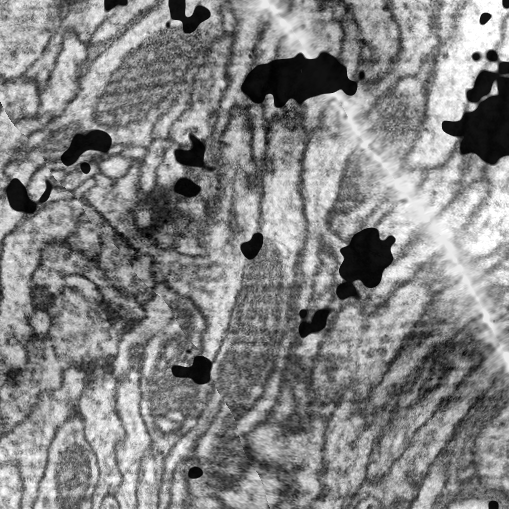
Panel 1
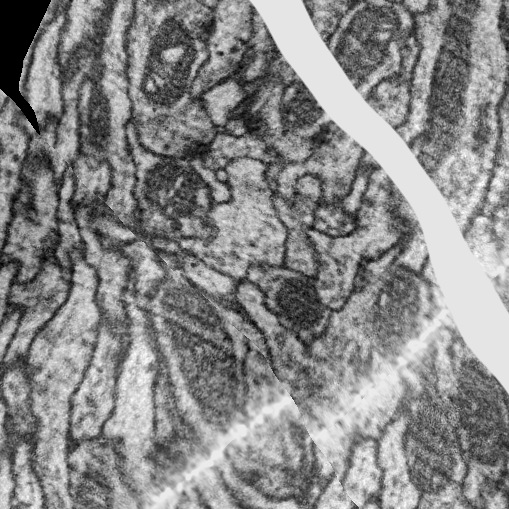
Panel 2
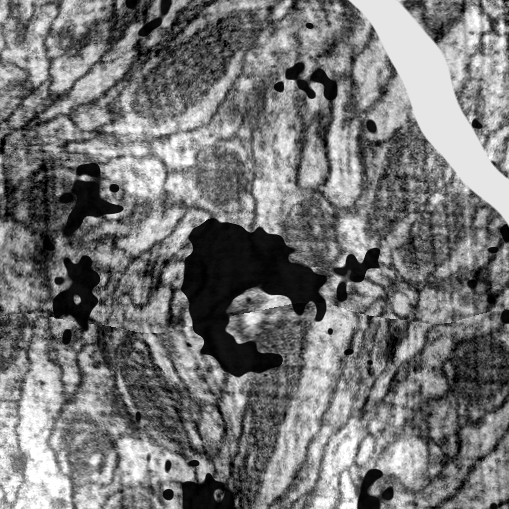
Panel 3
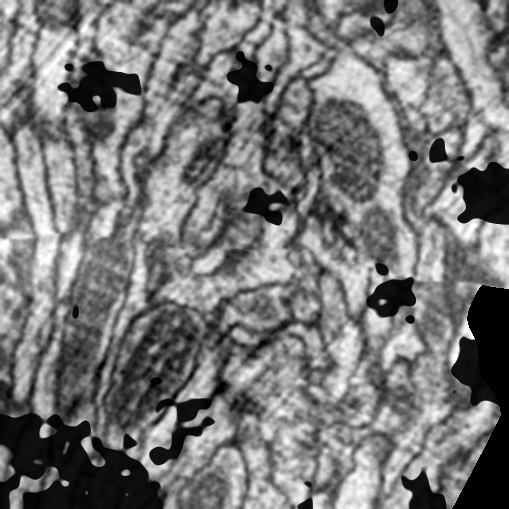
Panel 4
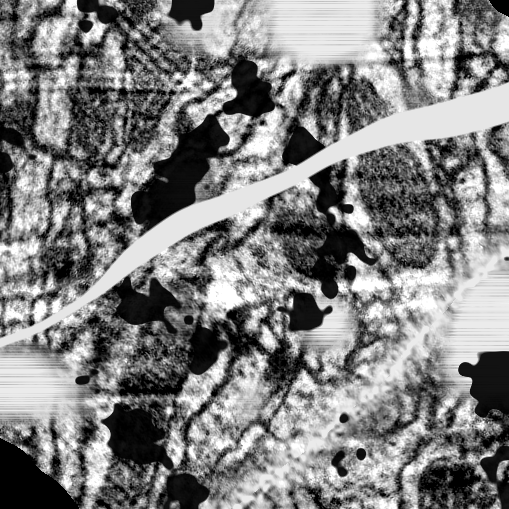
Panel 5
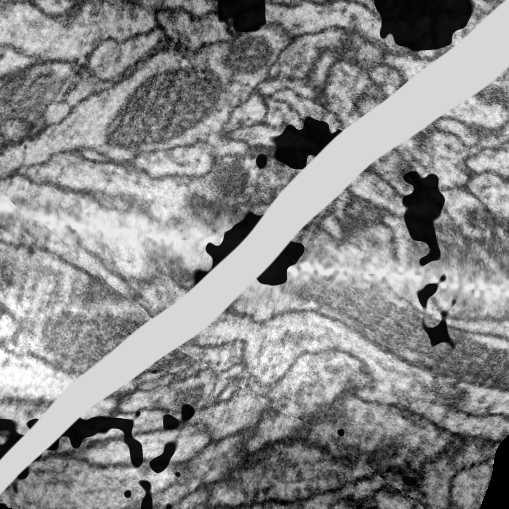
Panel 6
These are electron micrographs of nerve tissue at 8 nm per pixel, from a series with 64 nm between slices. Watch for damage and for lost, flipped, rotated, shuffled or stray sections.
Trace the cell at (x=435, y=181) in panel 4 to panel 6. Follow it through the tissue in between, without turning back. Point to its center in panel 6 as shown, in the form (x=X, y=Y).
(x=180, y=29)

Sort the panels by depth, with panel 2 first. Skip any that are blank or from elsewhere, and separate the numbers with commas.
2, 3, 5, 6, 1, 4

